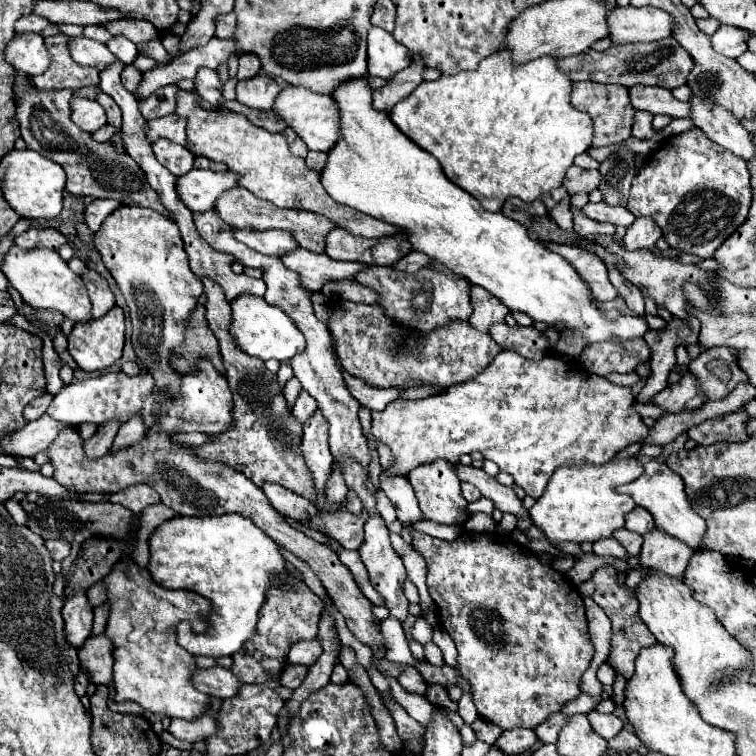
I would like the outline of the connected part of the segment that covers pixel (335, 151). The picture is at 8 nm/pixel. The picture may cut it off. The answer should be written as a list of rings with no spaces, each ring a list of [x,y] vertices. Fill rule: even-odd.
[[[369,76],[353,78],[345,82],[343,86],[337,86],[331,94],[331,98],[337,102],[339,110],[339,126],[341,126],[341,138],[337,144],[327,152],[327,162],[321,170],[321,182],[327,194],[341,202],[343,206],[355,208],[363,214],[369,214],[377,220],[383,220],[387,224],[393,224],[401,228],[403,236],[411,242],[415,252],[423,252],[429,258],[437,260],[451,272],[463,276],[471,284],[479,284],[485,290],[489,290],[493,296],[497,296],[507,308],[529,314],[535,322],[563,322],[567,328],[579,330],[587,342],[601,342],[605,338],[641,338],[647,332],[647,320],[643,316],[619,316],[615,322],[605,320],[603,310],[599,310],[591,296],[589,288],[577,278],[577,272],[569,268],[569,262],[563,262],[563,258],[551,250],[547,250],[541,242],[531,240],[527,234],[527,228],[501,212],[487,212],[483,206],[455,186],[441,170],[441,164],[435,156],[419,148],[413,140],[409,140],[397,126],[393,126],[387,112],[373,108],[373,90],[369,86]]]

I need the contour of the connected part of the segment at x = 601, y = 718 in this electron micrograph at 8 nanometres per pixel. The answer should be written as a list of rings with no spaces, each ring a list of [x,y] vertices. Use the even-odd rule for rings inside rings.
[[[593,710],[593,712],[587,714],[587,718],[589,718],[589,724],[591,724],[593,732],[599,734],[601,738],[605,738],[605,740],[611,740],[623,728],[623,722],[615,714],[601,714],[601,712]]]

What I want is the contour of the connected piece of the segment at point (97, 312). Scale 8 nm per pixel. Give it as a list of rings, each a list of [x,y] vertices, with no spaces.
[[[87,268],[83,274],[81,274],[83,282],[85,282],[85,288],[89,292],[89,300],[91,300],[91,316],[93,318],[101,318],[105,316],[113,306],[115,306],[115,296],[107,284],[107,280],[97,274],[95,270]]]

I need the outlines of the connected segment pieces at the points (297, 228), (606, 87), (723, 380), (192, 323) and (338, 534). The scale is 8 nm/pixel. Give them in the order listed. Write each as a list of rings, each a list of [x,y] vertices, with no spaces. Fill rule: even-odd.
[[[235,186],[227,192],[223,192],[217,202],[215,208],[217,216],[227,222],[229,226],[237,226],[237,228],[247,228],[247,230],[285,230],[289,232],[297,244],[301,248],[307,248],[311,252],[323,252],[325,248],[325,234],[331,232],[335,228],[335,224],[331,220],[327,220],[321,214],[315,212],[305,212],[305,210],[281,210],[277,206],[271,206],[271,202],[255,198],[249,190]]]
[[[573,82],[571,90],[571,104],[573,108],[587,112],[593,120],[593,142],[591,148],[601,148],[609,144],[619,144],[631,138],[631,126],[635,108],[629,102],[629,94],[625,86],[617,84],[597,84],[597,82]]]
[[[725,346],[703,350],[689,362],[689,372],[707,400],[725,398],[739,382],[747,380],[747,374],[739,368],[737,354]]]
[[[203,304],[195,306],[195,310],[189,314],[185,342],[173,350],[169,364],[177,372],[191,372],[199,358],[209,358],[213,362],[213,366],[217,366],[217,370],[223,372],[221,356],[219,356],[219,342],[213,336],[213,332],[209,330]]]
[[[363,508],[359,514],[351,514],[349,510],[337,510],[333,514],[317,514],[317,522],[311,528],[327,532],[333,540],[337,540],[347,550],[359,550],[363,538],[363,526],[369,520],[369,512]]]

